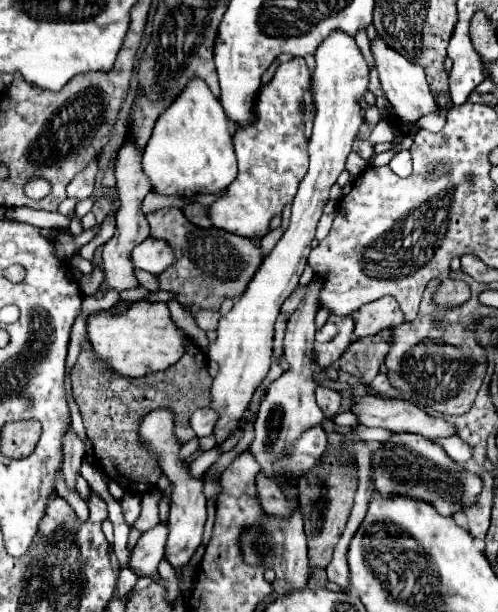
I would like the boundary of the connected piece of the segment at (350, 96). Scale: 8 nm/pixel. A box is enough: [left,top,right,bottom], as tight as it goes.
[208,29,368,443]

